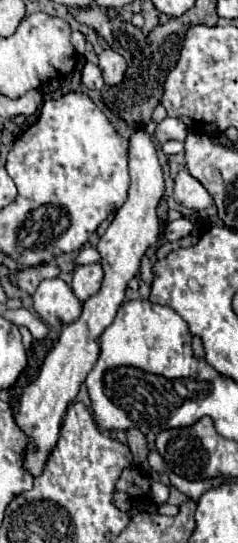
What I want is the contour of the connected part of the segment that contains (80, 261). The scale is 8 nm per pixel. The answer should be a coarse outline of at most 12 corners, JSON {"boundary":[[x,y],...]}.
{"boundary":[[85,245],[75,257],[75,265],[99,263],[95,247]]}

